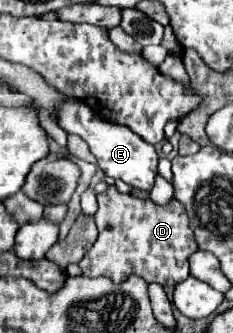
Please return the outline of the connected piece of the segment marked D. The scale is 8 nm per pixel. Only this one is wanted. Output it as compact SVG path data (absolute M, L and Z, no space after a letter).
M109 186L105 192L97 194L97 202L99 210L95 222L99 238L79 262L83 276L107 276L117 284L129 274L135 274L161 286L175 286L189 276L187 258L197 250L197 244L189 228L187 212L177 200L159 206L133 194L121 194L115 186Z

